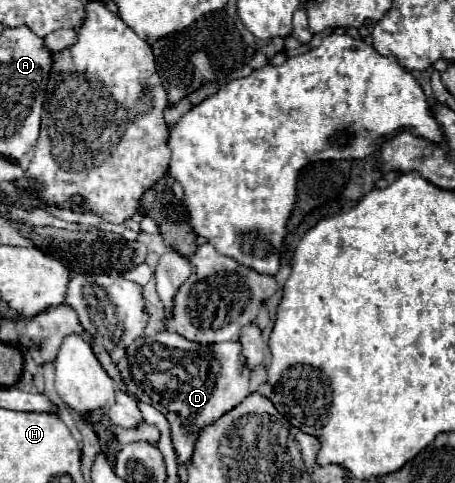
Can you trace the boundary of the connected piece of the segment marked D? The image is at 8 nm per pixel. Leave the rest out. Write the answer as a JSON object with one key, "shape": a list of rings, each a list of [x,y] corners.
{"shape":[[[174,332],[142,336],[126,348],[126,354],[118,362],[118,372],[132,396],[136,396],[140,402],[150,402],[158,412],[162,412],[168,418],[170,428],[172,428],[172,442],[174,442],[180,464],[186,464],[190,460],[194,442],[198,438],[198,430],[218,420],[222,414],[232,410],[236,404],[240,404],[250,394],[248,390],[250,368],[248,364],[244,364],[240,342],[196,344],[196,342],[184,340],[180,334],[174,334]]]}

